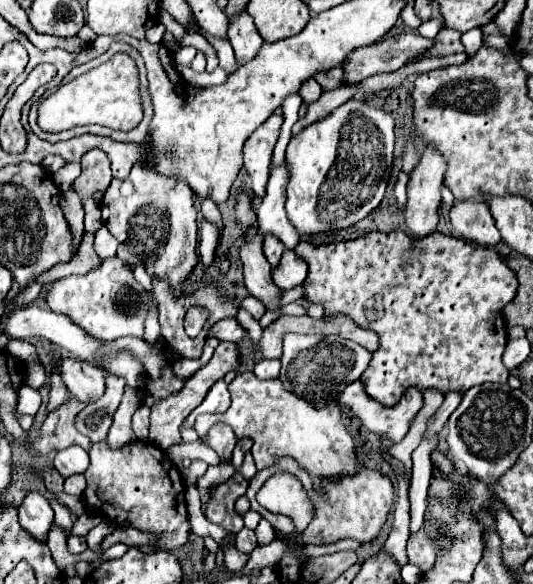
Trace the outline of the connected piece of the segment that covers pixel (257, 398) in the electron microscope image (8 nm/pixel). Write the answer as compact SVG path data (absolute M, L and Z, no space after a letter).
M238 373L228 385L232 403L228 411L214 415L198 415L196 433L204 437L216 423L226 423L234 429L238 439L254 441L254 461L256 469L270 467L274 457L290 455L294 457L314 479L316 489L320 489L322 479L332 479L338 475L350 475L356 471L356 455L350 433L346 431L340 407L328 405L324 409L314 409L304 399L286 391L280 379L258 379L254 373Z

